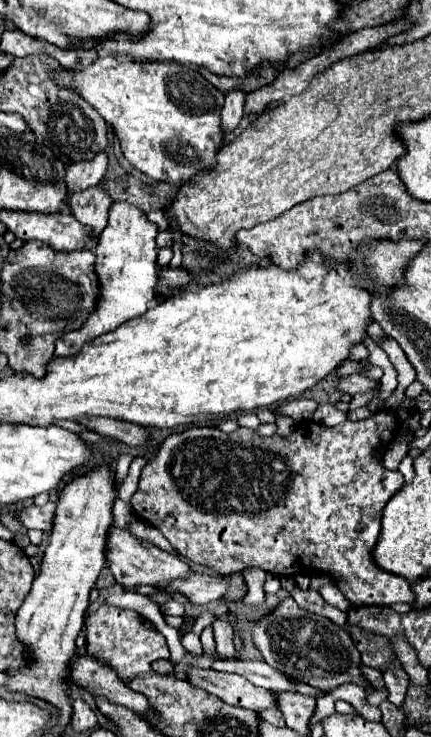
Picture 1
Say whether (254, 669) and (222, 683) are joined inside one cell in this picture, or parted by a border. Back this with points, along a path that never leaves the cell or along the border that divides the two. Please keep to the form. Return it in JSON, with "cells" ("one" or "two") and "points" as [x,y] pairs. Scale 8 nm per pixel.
{"cells":"two","points":[[212,669],[239,674],[247,678],[252,684],[273,691]]}

